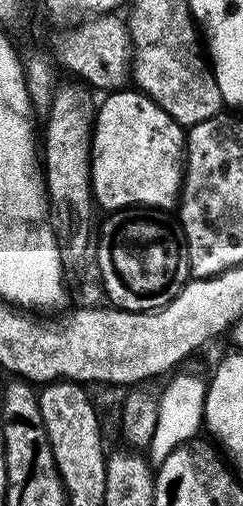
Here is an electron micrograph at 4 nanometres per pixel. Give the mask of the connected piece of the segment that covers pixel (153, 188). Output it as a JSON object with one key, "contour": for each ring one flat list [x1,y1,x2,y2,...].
{"contour":[[138,90,108,91,93,112,91,129,91,195,104,213,119,212,122,208,157,208,171,210,178,205,183,187,183,158,185,129,161,106]]}

